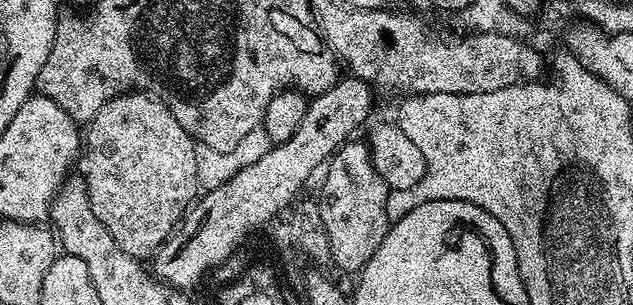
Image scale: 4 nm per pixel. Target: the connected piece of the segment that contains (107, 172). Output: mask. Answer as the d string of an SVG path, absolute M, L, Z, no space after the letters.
M144 90L115 96L90 121L86 128L86 143L82 148L82 164L88 185L88 197L98 222L110 230L110 238L126 254L148 258L176 231L190 205L197 199L196 179L202 176L202 164L196 161L197 141L182 130L182 122L170 114L163 102Z

